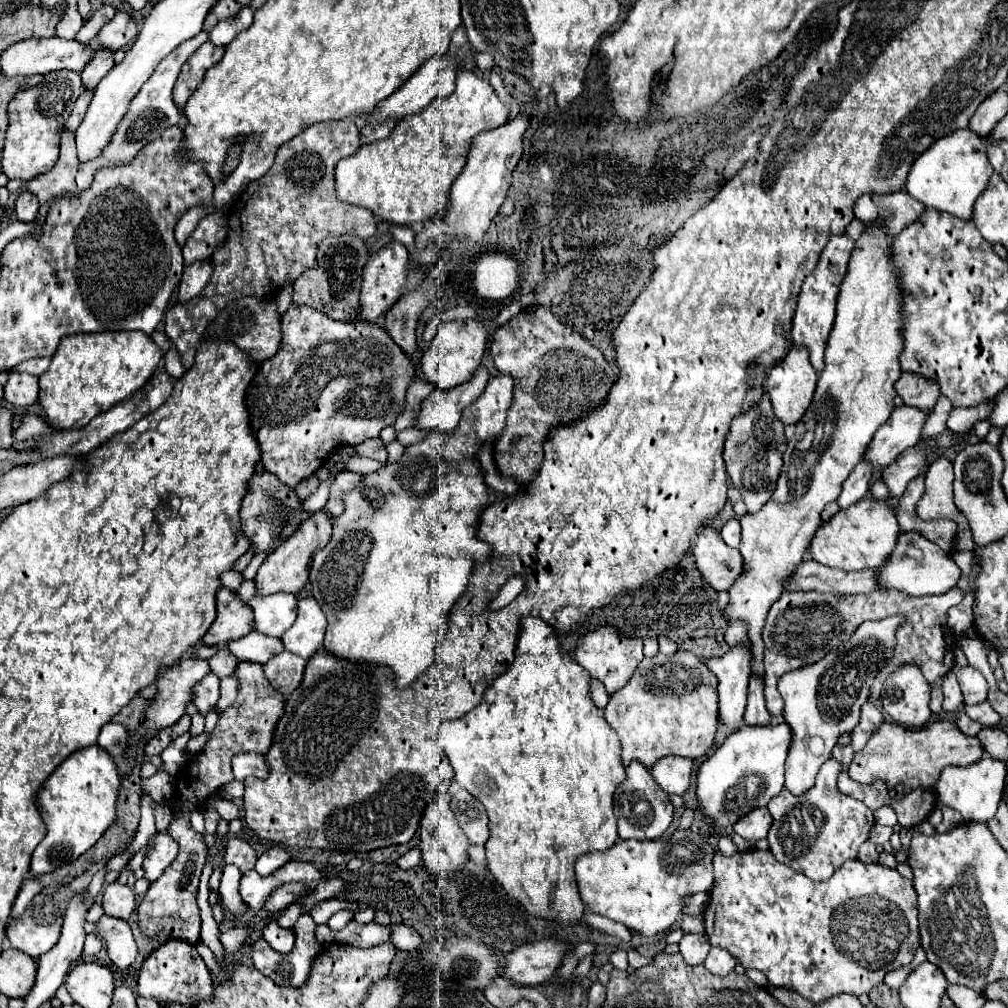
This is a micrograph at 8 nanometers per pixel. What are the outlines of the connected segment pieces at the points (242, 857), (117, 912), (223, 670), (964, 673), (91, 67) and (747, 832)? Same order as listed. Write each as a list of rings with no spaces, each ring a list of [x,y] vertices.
[[[228,837],[226,839],[226,863],[236,865],[242,873],[248,869],[254,869],[256,863],[256,851],[240,837]]]
[[[118,881],[110,883],[104,889],[102,895],[102,909],[108,917],[116,917],[116,919],[124,919],[128,921],[132,911],[134,911],[134,891],[128,885],[120,885]]]
[[[222,645],[218,647],[218,653],[208,661],[210,663],[210,671],[216,673],[218,677],[226,677],[226,675],[232,675],[238,661],[234,659],[234,655],[230,655],[228,651],[228,645]]]
[[[966,665],[962,669],[956,669],[954,673],[958,677],[958,683],[960,683],[960,689],[962,689],[966,705],[976,705],[976,703],[986,701],[988,685],[986,685],[984,675],[978,669]]]
[[[98,49],[96,55],[92,57],[92,61],[86,65],[86,69],[82,71],[82,85],[86,89],[94,89],[98,85],[98,81],[114,67],[114,51],[102,51]]]
[[[760,807],[760,809],[750,811],[742,819],[738,819],[738,823],[734,825],[734,831],[748,841],[758,841],[768,835],[770,825],[772,825],[770,811],[766,807]]]

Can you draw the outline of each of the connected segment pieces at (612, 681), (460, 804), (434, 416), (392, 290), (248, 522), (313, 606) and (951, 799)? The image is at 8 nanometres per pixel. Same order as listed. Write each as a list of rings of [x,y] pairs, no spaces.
[[[600,627],[584,635],[582,639],[578,639],[578,647],[576,647],[576,661],[590,673],[592,679],[598,679],[606,687],[608,695],[622,689],[630,681],[630,675],[634,675],[642,659],[644,659],[642,639],[620,637],[612,627]]]
[[[458,789],[452,793],[450,809],[458,819],[458,825],[474,845],[484,845],[488,839],[488,817],[484,805],[468,791]]]
[[[478,367],[478,371],[474,373],[472,381],[458,385],[450,391],[432,391],[420,405],[420,413],[416,419],[416,429],[422,431],[442,431],[442,433],[450,433],[458,427],[462,413],[466,407],[470,407],[478,395],[484,391],[486,383],[488,383],[488,371],[486,367]]]
[[[388,243],[384,249],[374,253],[362,273],[362,289],[360,289],[360,309],[358,309],[358,319],[376,323],[378,317],[382,317],[402,295],[406,287],[406,275],[408,275],[408,251],[400,243]]]
[[[268,471],[256,473],[248,481],[248,493],[240,507],[240,523],[242,523],[242,531],[250,539],[256,555],[272,553],[294,531],[298,531],[298,525],[302,525],[306,519],[310,519],[312,513],[304,511],[302,503],[304,501],[298,499],[298,495],[294,495],[294,489],[284,487],[284,483],[276,475],[268,475]]]
[[[314,597],[298,601],[298,619],[282,635],[284,647],[304,659],[310,659],[318,649],[322,649],[322,639],[326,637],[326,615],[320,611]]]
[[[982,757],[978,763],[968,765],[968,767],[946,767],[934,787],[938,803],[944,803],[964,817],[966,823],[972,821],[988,821],[994,817],[1000,799],[1004,797],[1004,787],[1006,787],[1006,763]]]

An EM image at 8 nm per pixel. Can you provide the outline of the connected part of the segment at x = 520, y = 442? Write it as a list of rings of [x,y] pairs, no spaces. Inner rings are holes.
[[[528,307],[518,315],[514,315],[506,325],[498,327],[494,331],[488,351],[496,369],[500,373],[510,373],[516,379],[514,403],[508,409],[506,427],[498,437],[498,441],[494,443],[494,453],[496,453],[494,463],[504,479],[510,477],[518,485],[526,485],[532,481],[542,463],[542,443],[546,431],[550,431],[554,425],[572,423],[582,415],[590,413],[594,407],[598,407],[606,399],[606,393],[612,387],[612,365],[604,359],[600,349],[592,347],[580,333],[576,333],[570,325],[554,317],[546,307]]]

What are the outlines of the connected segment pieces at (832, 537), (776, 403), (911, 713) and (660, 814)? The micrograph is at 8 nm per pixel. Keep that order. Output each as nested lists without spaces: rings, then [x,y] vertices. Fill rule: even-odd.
[[[866,497],[854,503],[854,507],[848,507],[848,511],[838,511],[818,527],[810,545],[810,555],[822,565],[836,567],[842,571],[876,569],[882,567],[884,559],[894,549],[898,533],[900,529],[894,517],[894,509],[886,501],[874,501]]]
[[[792,347],[788,351],[788,355],[776,363],[772,367],[772,371],[768,373],[766,381],[764,381],[764,387],[770,395],[770,401],[772,401],[772,409],[776,413],[776,417],[784,423],[784,425],[790,425],[790,423],[798,423],[798,419],[802,419],[802,415],[806,413],[806,409],[810,407],[812,403],[812,395],[816,391],[816,381],[818,381],[818,373],[814,371],[814,367],[810,365],[810,359],[808,359],[808,351],[806,347]]]
[[[914,663],[902,665],[894,673],[888,675],[888,679],[886,679],[884,687],[882,687],[882,693],[880,693],[880,701],[882,701],[884,713],[894,723],[904,725],[904,727],[912,727],[912,729],[924,727],[928,723],[928,719],[932,717],[932,711],[928,707],[928,703],[930,703],[930,685],[924,679],[920,667],[914,665]]]
[[[634,761],[626,767],[626,779],[618,785],[616,793],[614,793],[614,813],[618,817],[618,835],[622,839],[658,839],[672,823],[674,817],[674,807],[666,795],[666,791],[662,791],[662,787],[658,787],[658,783],[654,783],[654,777],[650,775],[650,771]]]

